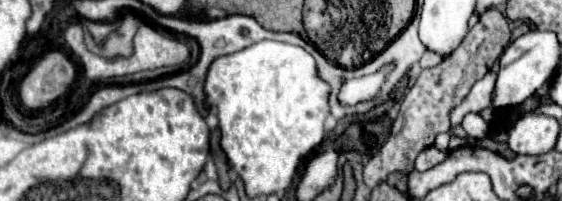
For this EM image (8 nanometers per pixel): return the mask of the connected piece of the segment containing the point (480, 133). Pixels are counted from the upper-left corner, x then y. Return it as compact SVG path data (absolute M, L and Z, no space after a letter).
M468 114L468 116L464 118L464 122L462 122L462 128L466 130L468 136L472 136L472 138L476 138L476 140L488 136L488 124L486 124L484 118L478 116L478 114Z

